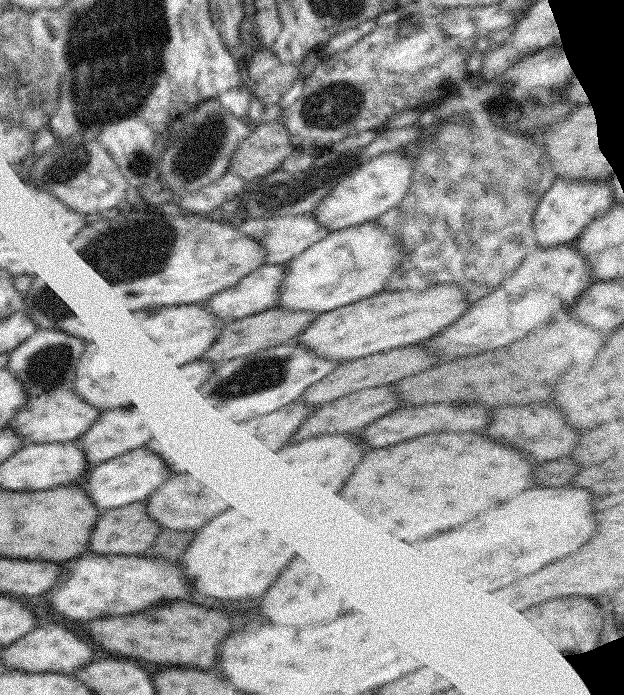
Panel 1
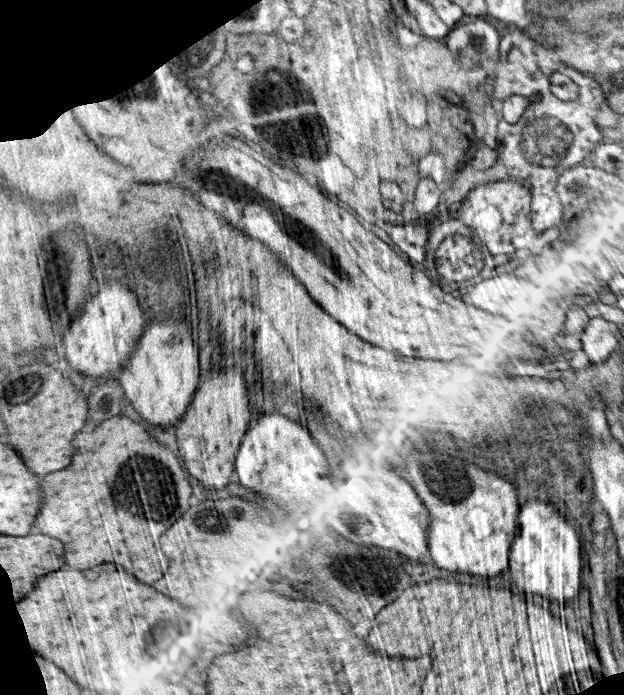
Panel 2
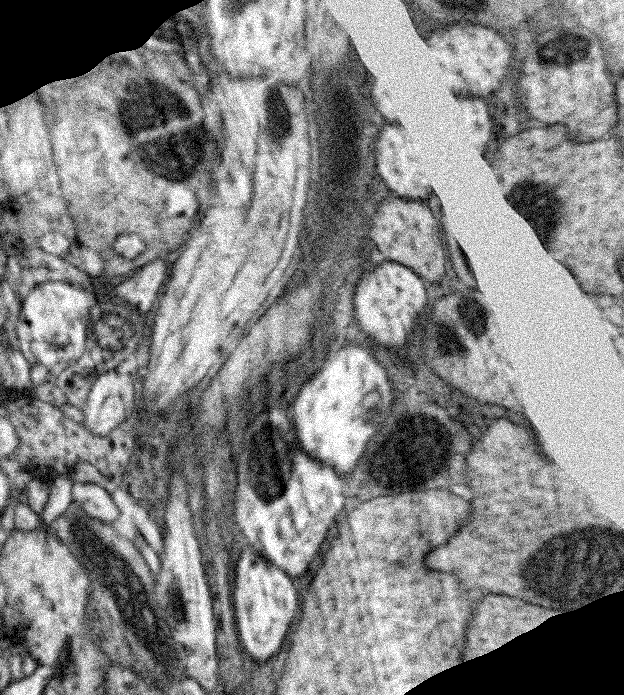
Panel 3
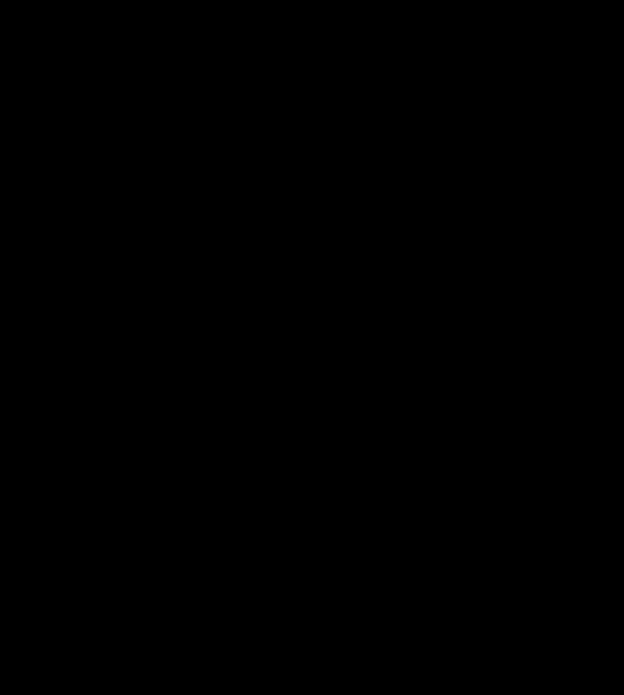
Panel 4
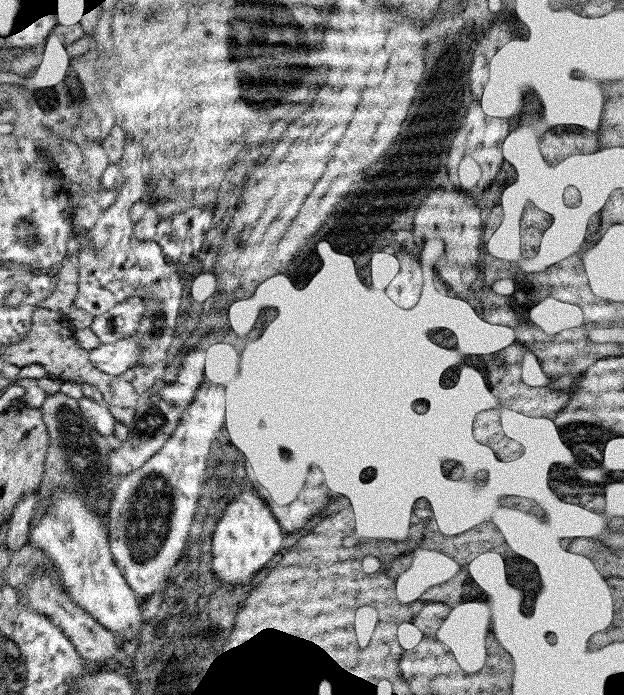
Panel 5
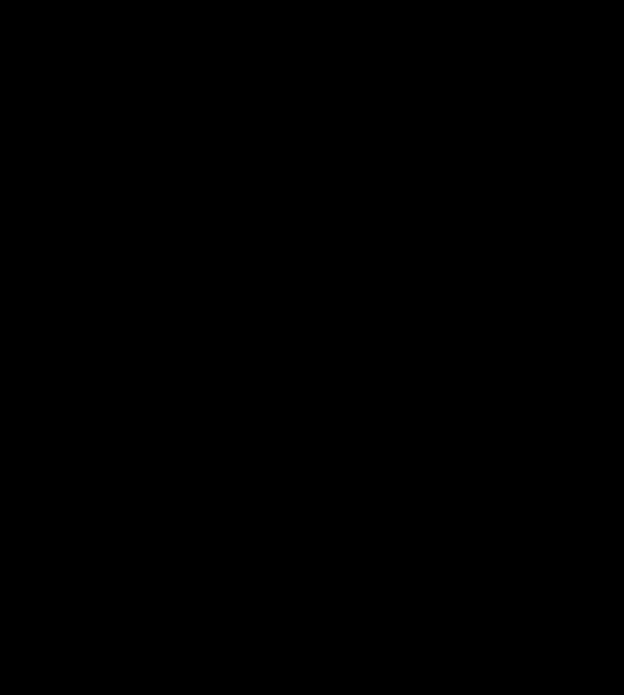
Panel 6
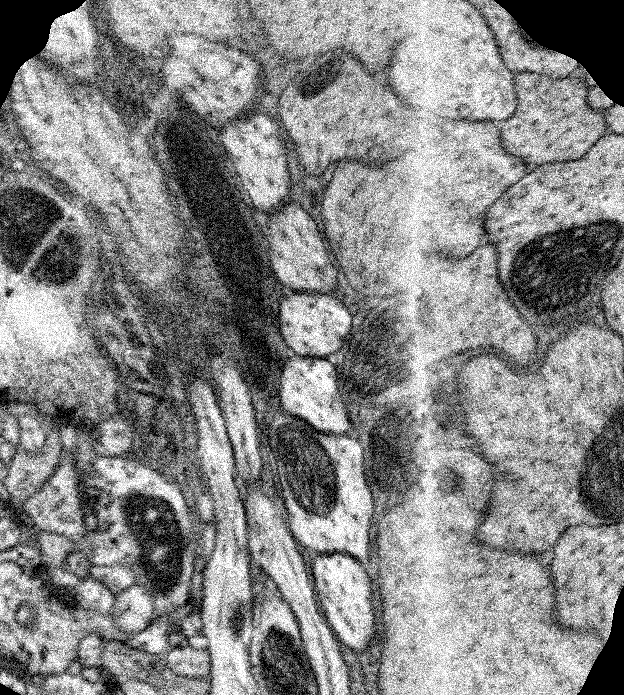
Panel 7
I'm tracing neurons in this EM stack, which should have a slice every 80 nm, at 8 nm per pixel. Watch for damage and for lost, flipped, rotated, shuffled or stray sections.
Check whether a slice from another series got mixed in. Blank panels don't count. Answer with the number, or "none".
1

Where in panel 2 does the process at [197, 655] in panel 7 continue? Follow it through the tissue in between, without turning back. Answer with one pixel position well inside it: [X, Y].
[602, 336]

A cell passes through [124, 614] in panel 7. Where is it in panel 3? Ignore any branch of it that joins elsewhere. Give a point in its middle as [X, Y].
[112, 399]

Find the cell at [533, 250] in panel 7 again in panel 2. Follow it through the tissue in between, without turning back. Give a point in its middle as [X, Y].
[102, 621]

